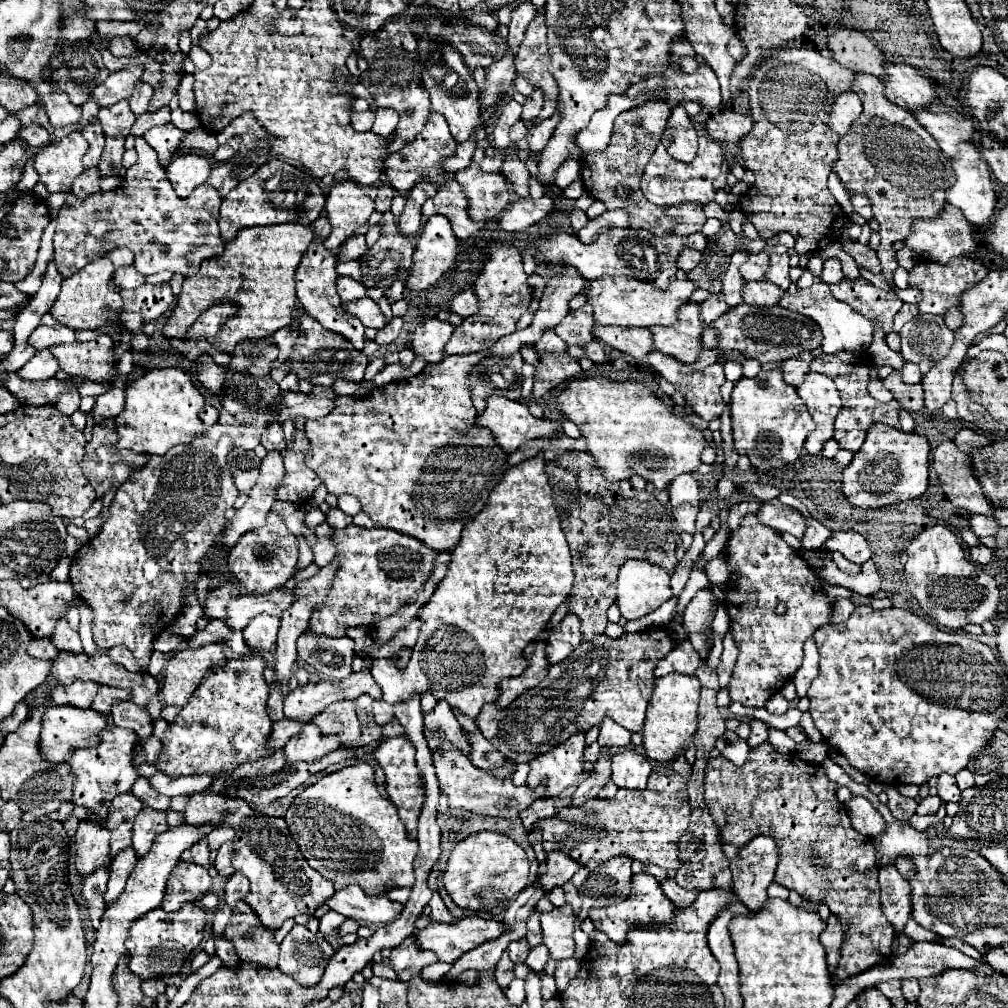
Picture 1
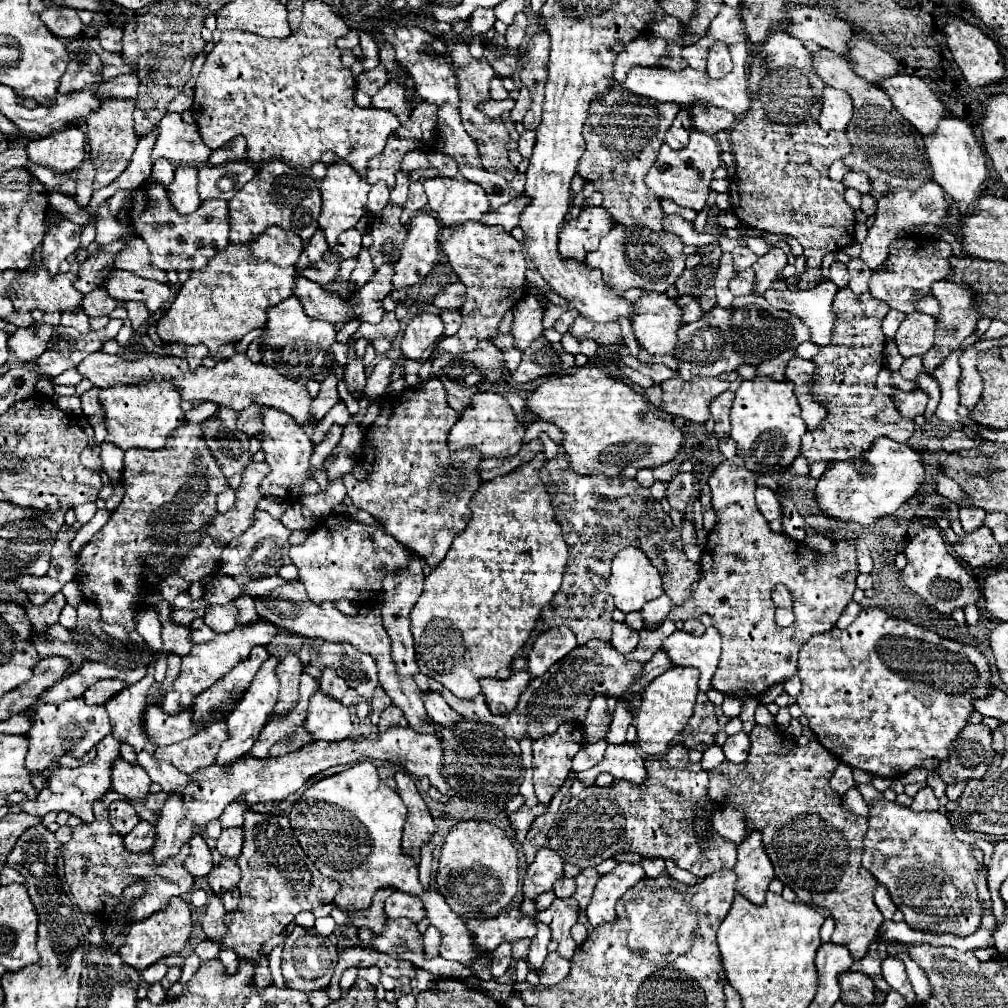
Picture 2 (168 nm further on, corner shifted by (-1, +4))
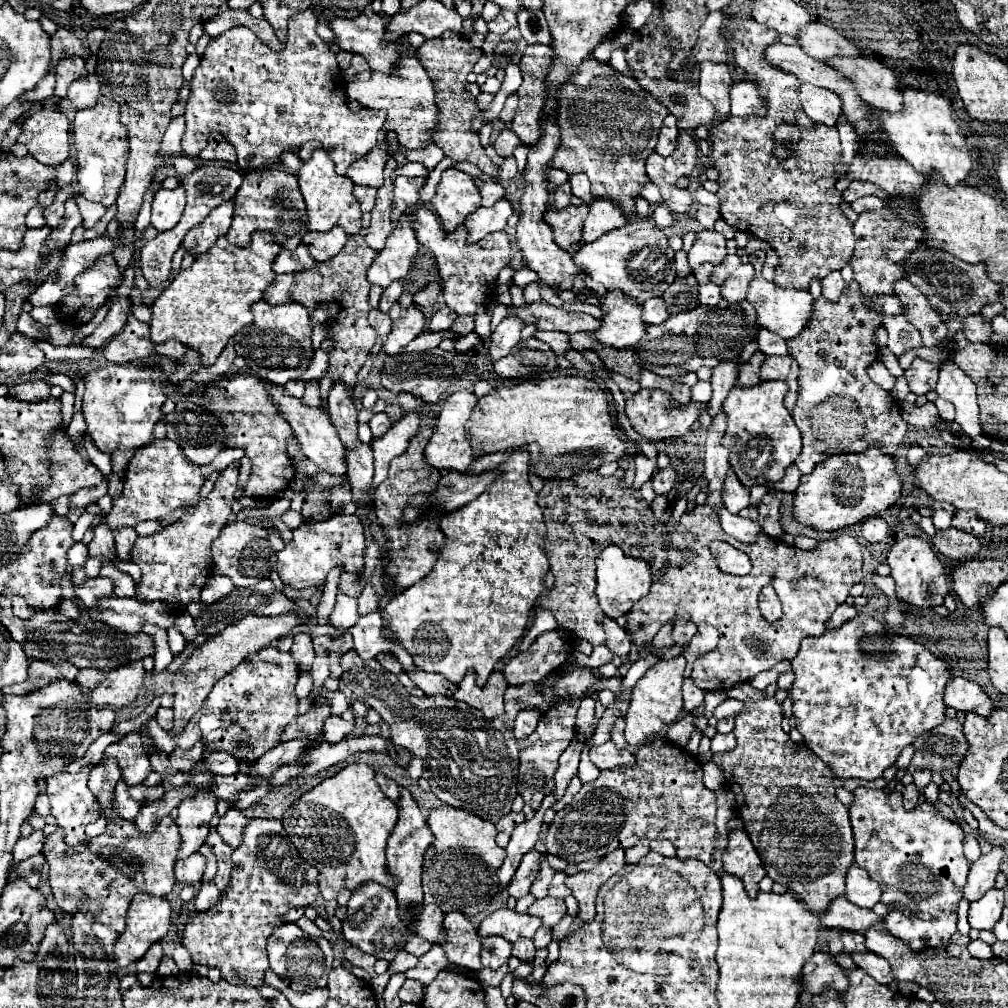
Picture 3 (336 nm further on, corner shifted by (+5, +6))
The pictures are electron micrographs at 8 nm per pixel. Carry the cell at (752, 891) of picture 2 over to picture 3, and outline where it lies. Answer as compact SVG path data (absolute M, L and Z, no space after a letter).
M734 829L734 831L730 831L728 839L730 839L728 849L722 855L724 871L738 875L746 887L748 897L754 899L758 895L758 883L766 875L764 865L758 857L756 849L752 847L750 837L744 831Z

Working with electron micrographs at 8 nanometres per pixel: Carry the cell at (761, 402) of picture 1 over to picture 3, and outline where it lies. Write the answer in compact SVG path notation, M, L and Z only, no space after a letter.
M764 381L754 387L736 385L722 405L728 417L722 445L730 451L730 465L746 489L780 481L802 451L800 431L784 407L786 393L788 385L784 381Z

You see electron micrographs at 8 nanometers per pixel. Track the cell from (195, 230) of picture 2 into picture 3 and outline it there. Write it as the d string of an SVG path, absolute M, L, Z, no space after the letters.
M224 201L224 205L218 205L212 209L212 213L202 221L202 225L196 225L188 231L188 235L182 241L182 247L186 247L188 253L200 255L204 253L220 235L226 235L230 229L230 221L234 215L234 203Z

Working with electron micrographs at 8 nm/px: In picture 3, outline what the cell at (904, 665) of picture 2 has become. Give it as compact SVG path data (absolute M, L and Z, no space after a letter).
M856 615L844 627L828 629L820 637L806 637L792 661L796 673L792 685L792 709L804 743L832 767L840 779L878 779L900 751L918 735L944 721L944 687L952 675L944 659L932 655L910 637L900 637L870 615Z

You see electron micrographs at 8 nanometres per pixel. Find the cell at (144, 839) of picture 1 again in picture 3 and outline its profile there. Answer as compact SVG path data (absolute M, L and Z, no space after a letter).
M128 733L122 741L112 743L106 749L104 757L118 759L120 769L122 769L122 777L126 779L128 785L140 785L148 777L148 773L152 771L150 761L144 751L142 737L138 733Z

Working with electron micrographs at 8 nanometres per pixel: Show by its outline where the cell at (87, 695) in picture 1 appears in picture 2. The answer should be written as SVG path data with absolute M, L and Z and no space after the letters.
M100 679L96 685L92 685L84 695L82 699L88 703L88 705L104 705L112 695L116 695L120 689L124 689L126 685L118 679Z

